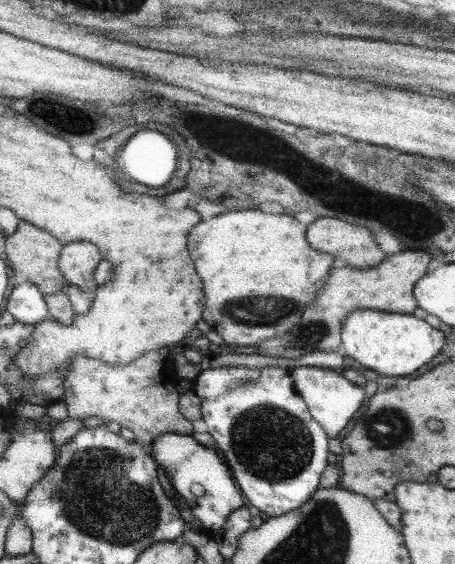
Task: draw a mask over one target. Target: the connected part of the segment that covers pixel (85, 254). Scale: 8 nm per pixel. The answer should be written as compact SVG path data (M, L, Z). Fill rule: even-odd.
M70 242L64 244L59 266L72 285L78 286L85 293L93 292L99 286L95 280L95 273L102 258L100 248L93 243Z

